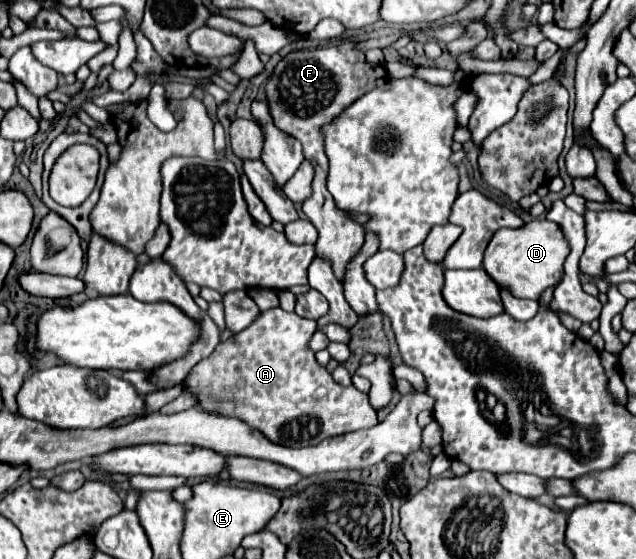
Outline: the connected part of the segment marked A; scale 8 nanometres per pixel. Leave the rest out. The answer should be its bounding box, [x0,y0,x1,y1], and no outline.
[182,306,378,448]

